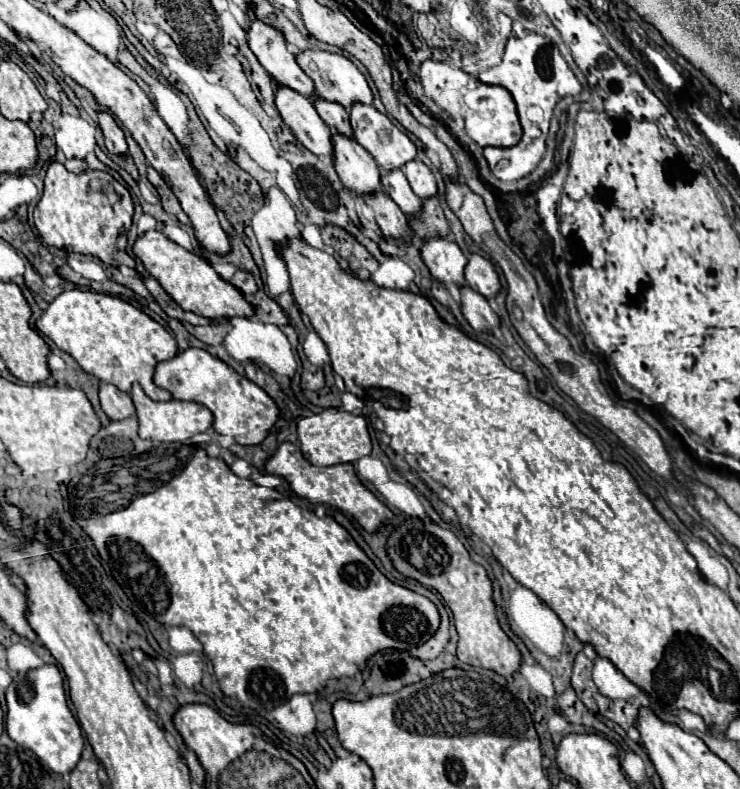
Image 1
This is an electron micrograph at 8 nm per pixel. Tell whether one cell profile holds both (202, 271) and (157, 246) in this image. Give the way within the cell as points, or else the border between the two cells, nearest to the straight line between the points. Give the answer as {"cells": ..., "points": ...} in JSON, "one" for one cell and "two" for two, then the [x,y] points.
{"cells":"one","points":[[200,268]]}

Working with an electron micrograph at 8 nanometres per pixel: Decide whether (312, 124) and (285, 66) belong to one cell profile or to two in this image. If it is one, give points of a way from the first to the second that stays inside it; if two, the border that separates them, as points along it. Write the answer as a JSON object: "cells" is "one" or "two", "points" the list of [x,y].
{"cells":"two","points":[[278,84],[280,84],[281,86],[290,87],[290,89],[298,91],[298,93],[301,93],[302,95],[309,97],[311,100]]}

